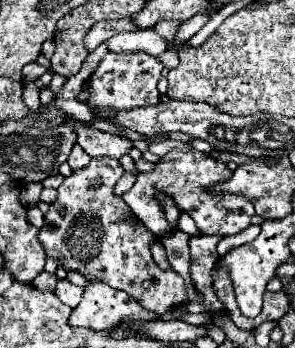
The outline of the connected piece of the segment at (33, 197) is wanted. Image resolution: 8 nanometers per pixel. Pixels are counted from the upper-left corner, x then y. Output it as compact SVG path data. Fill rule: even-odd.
M40 182L28 183L22 186L19 196L19 201L25 205L25 207L33 207L37 201L40 200L40 194L43 190L43 186Z

